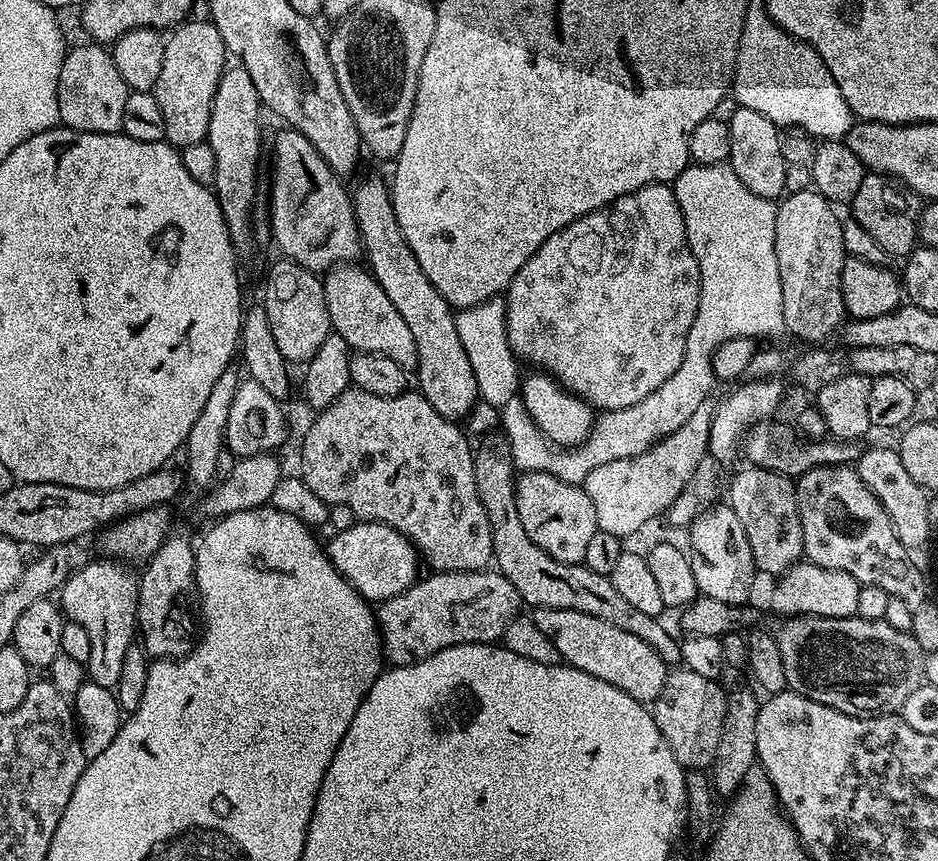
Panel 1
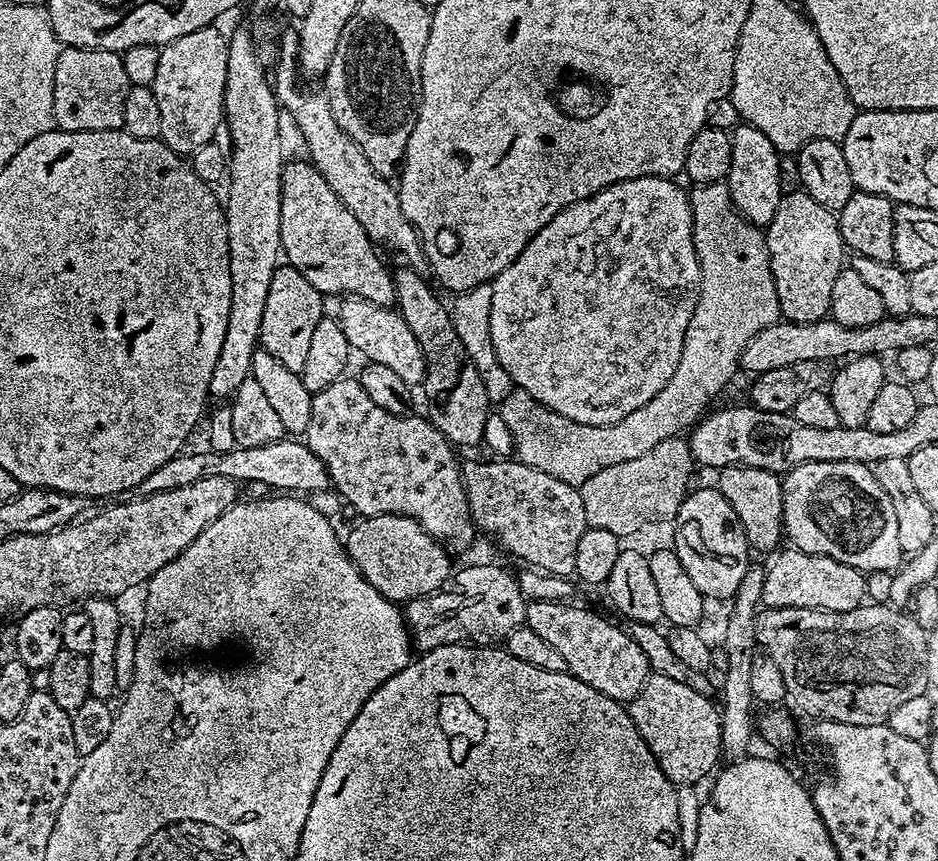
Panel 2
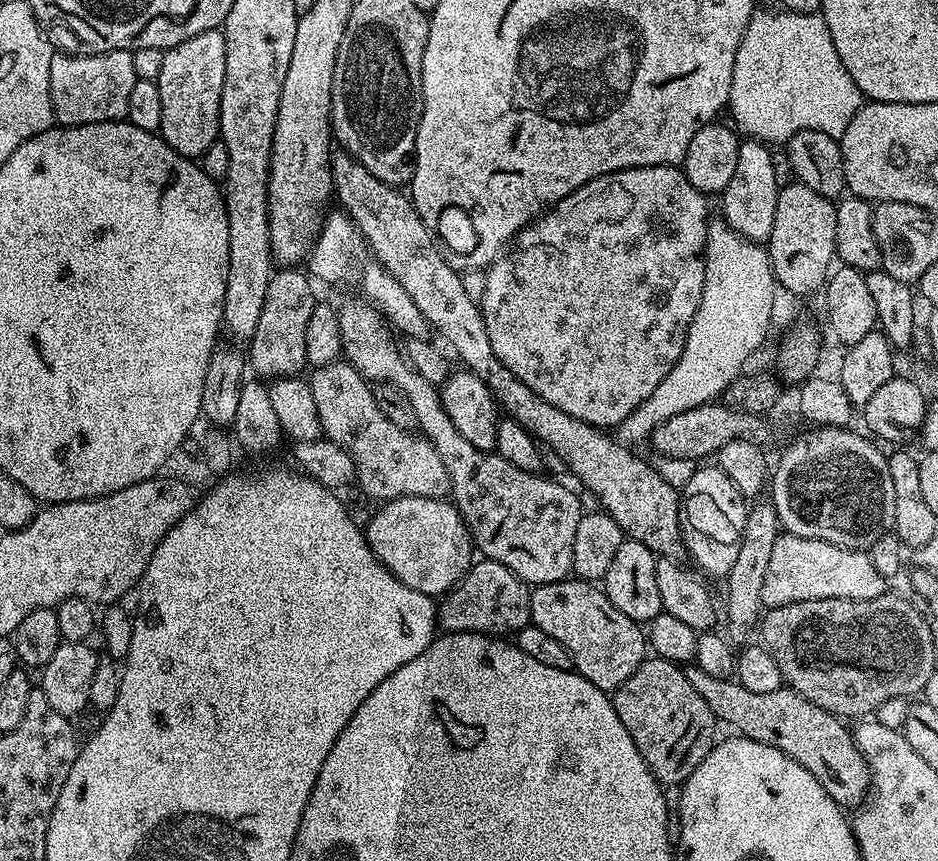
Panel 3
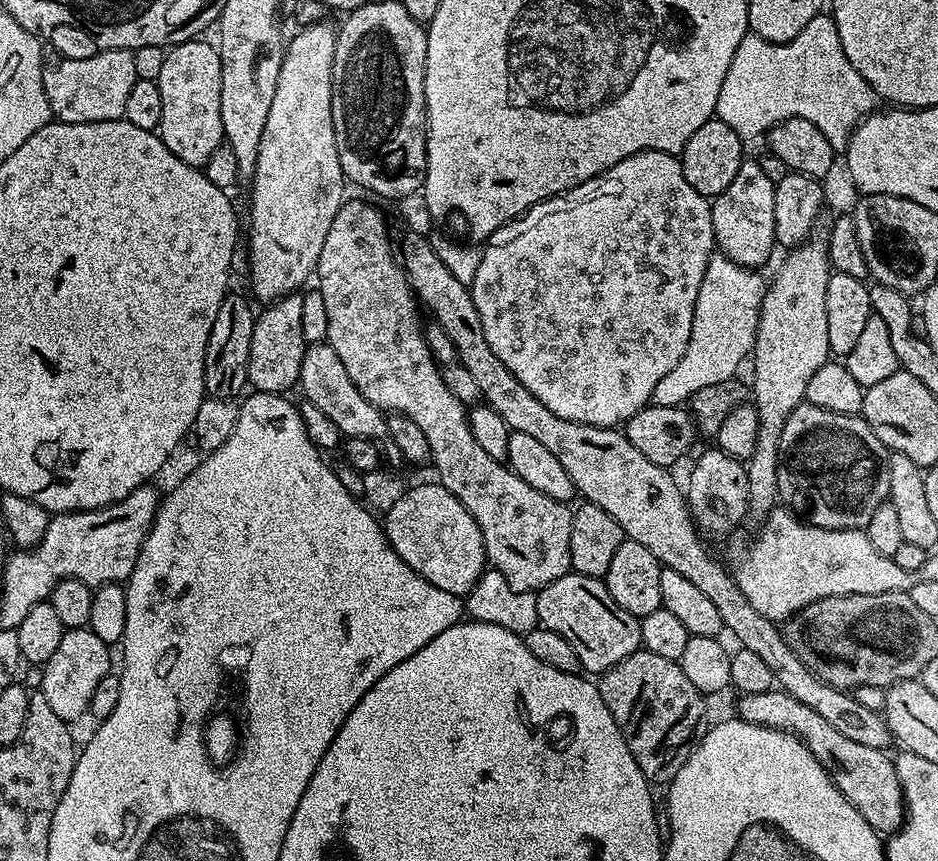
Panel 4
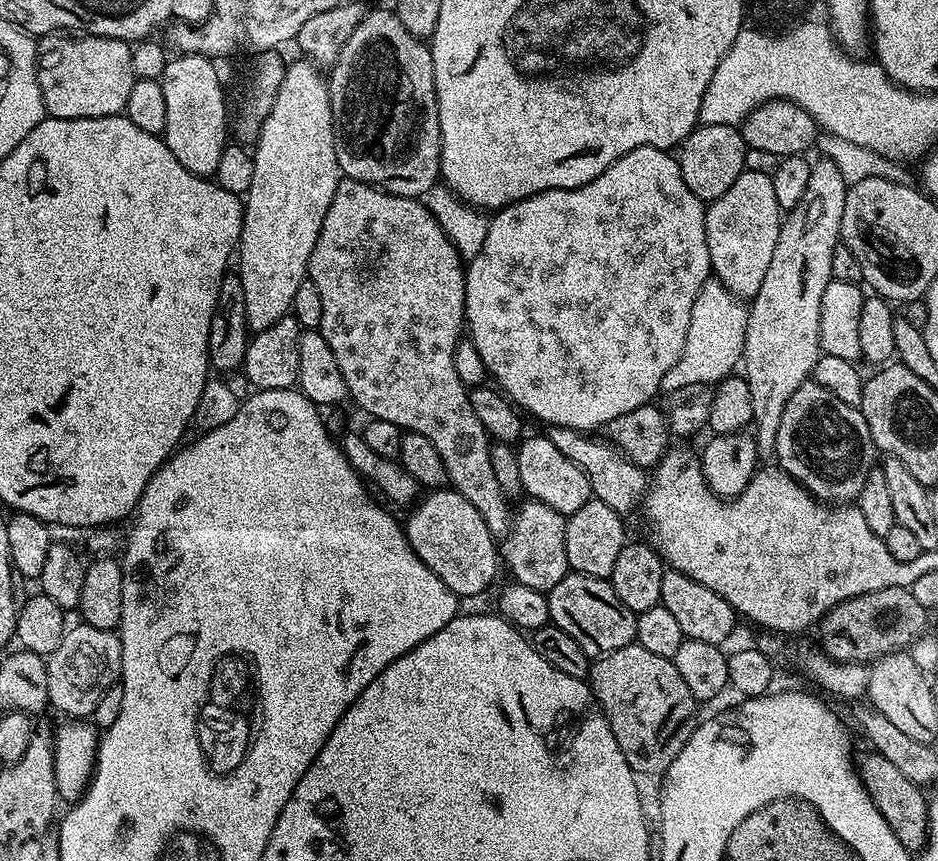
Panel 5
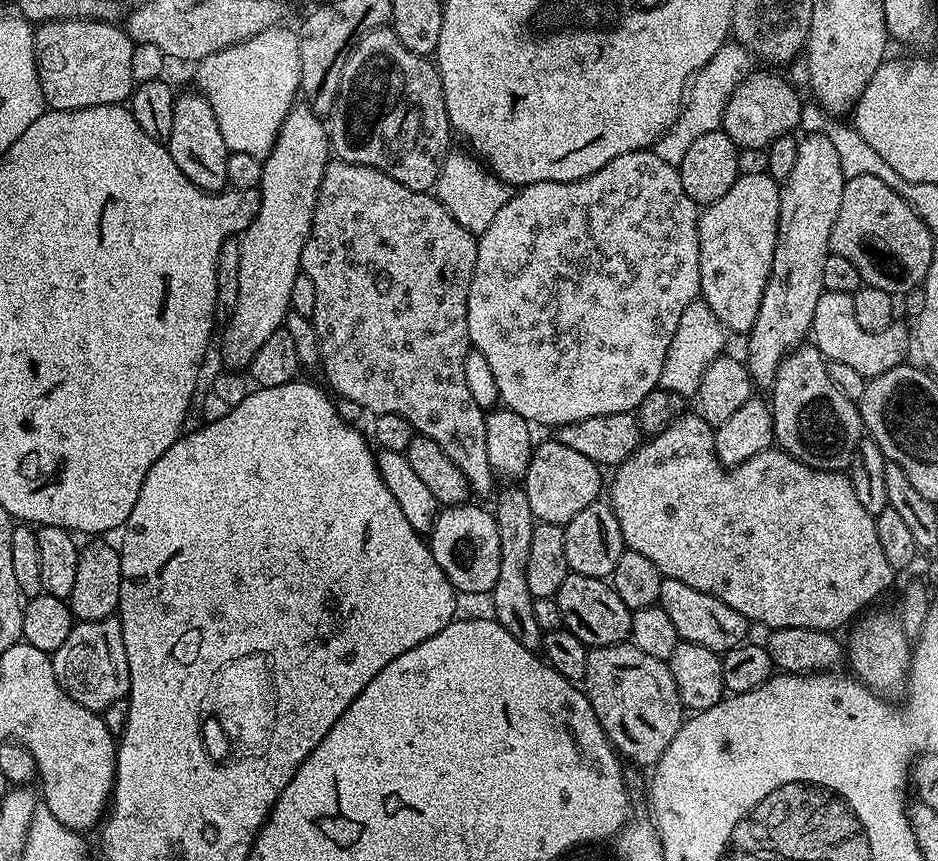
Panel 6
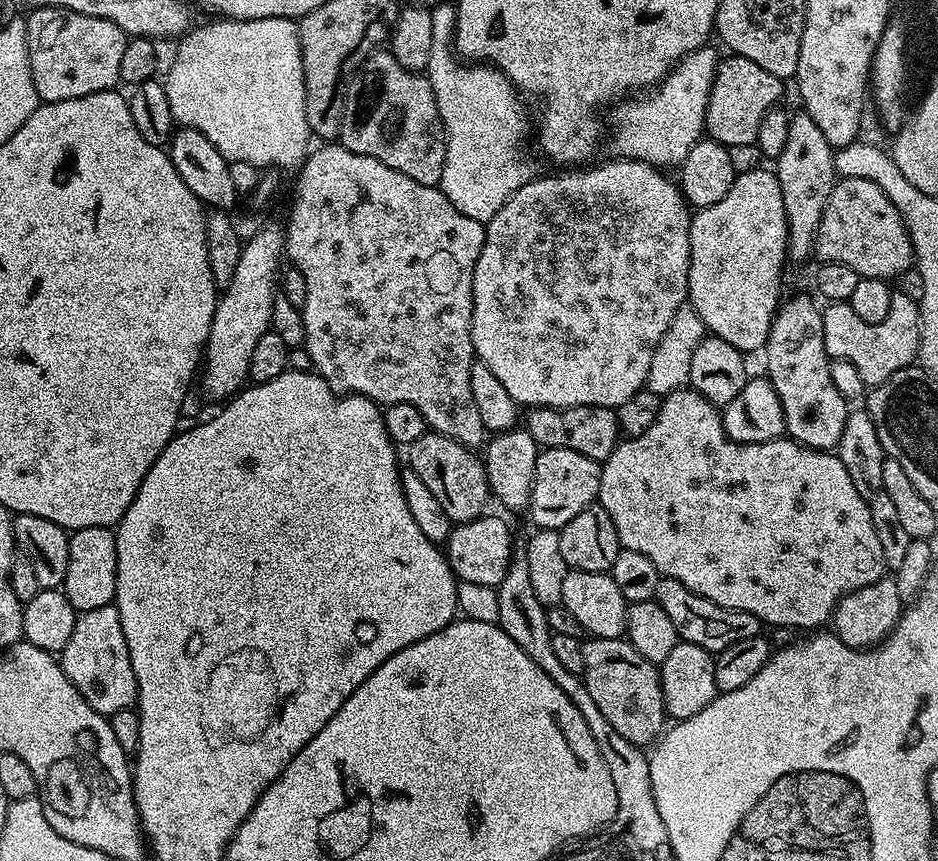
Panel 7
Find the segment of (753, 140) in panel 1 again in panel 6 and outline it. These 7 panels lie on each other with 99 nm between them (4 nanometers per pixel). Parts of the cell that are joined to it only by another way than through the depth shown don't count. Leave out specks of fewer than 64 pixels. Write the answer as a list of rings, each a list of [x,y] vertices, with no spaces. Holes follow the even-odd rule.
[[[767,172],[739,175],[734,182],[734,186],[730,186],[730,190],[726,190],[726,194],[722,194],[722,198],[718,198],[718,202],[707,205],[700,212],[700,225],[698,226],[698,242],[700,243],[700,296],[704,303],[710,306],[710,310],[714,310],[718,322],[724,325],[729,333],[741,332],[741,334],[747,334],[751,332],[754,326],[754,318],[758,318],[758,306],[762,306],[762,294],[766,290],[766,282],[770,278],[770,270],[774,262],[774,246],[776,245],[776,235],[778,234],[780,189],[781,185],[778,181],[768,175]]]

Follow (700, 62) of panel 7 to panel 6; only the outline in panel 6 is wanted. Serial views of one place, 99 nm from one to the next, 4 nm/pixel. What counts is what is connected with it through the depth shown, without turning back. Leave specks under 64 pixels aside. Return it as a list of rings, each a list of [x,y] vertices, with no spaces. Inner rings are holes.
[[[726,42],[718,50],[718,54],[714,54],[714,58],[710,58],[710,62],[702,66],[702,70],[696,73],[687,89],[686,99],[680,117],[676,119],[676,125],[654,145],[654,151],[658,154],[658,158],[662,158],[662,162],[679,166],[682,158],[686,158],[686,150],[694,146],[697,138],[702,138],[702,134],[717,131],[723,125],[726,102],[730,102],[736,87],[748,77],[749,72],[753,71],[752,63],[754,57],[748,49],[735,42]]]

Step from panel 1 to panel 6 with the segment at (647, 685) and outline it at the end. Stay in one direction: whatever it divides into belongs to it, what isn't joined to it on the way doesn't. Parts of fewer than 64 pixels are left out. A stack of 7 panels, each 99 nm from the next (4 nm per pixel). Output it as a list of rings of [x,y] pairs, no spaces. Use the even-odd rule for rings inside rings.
[[[570,574],[556,591],[555,597],[562,610],[564,627],[570,629],[574,635],[592,648],[601,648],[611,644],[623,644],[632,635],[633,609],[618,598],[607,579],[599,580],[589,576]]]

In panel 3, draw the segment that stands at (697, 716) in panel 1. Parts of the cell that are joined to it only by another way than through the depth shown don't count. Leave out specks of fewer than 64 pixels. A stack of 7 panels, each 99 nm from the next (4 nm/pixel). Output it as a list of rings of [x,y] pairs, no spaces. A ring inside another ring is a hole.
[[[645,658],[638,666],[638,670],[634,670],[634,674],[630,674],[630,678],[626,678],[626,682],[622,682],[622,686],[618,686],[615,692],[611,693],[610,699],[618,718],[622,718],[622,726],[630,730],[630,738],[634,738],[638,746],[638,754],[642,754],[646,766],[650,766],[650,770],[661,785],[683,785],[715,745],[714,734],[716,728],[718,729],[718,721],[710,706],[702,702],[698,690],[690,686],[681,665],[671,664],[669,660],[659,658]]]

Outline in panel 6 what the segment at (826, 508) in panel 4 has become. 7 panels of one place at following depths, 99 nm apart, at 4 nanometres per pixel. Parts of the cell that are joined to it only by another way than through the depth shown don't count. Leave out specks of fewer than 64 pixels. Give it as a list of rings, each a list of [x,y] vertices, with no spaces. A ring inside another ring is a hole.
[[[805,342],[795,352],[789,352],[776,371],[770,392],[774,440],[783,451],[818,470],[851,469],[865,426],[860,421],[859,407],[830,382],[828,361],[815,346]]]

